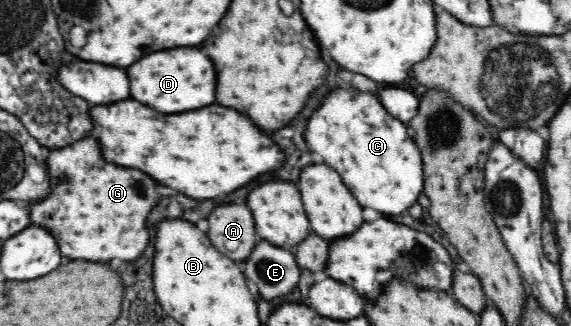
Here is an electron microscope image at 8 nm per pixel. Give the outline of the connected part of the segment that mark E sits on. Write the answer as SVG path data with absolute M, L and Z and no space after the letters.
M267 240L256 243L252 255L245 262L246 277L256 285L259 297L274 301L291 294L300 283L301 272L294 255L276 249Z

